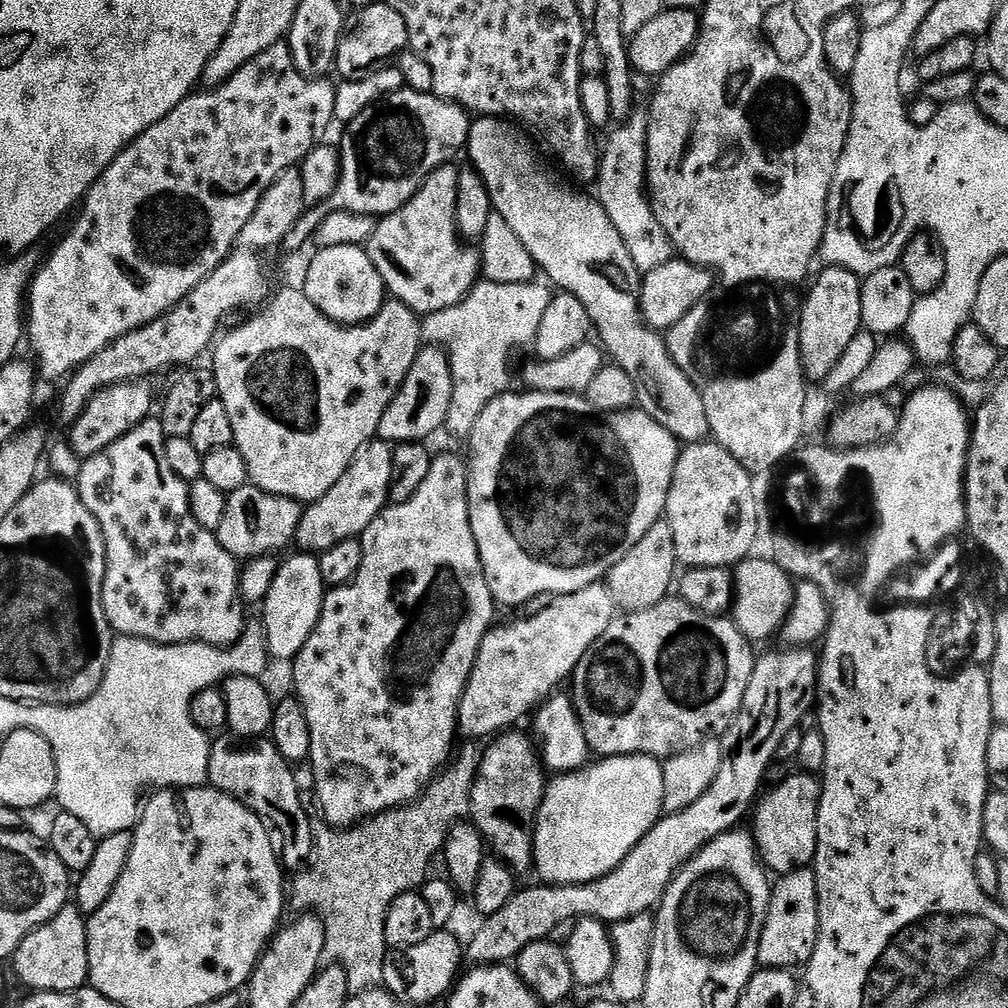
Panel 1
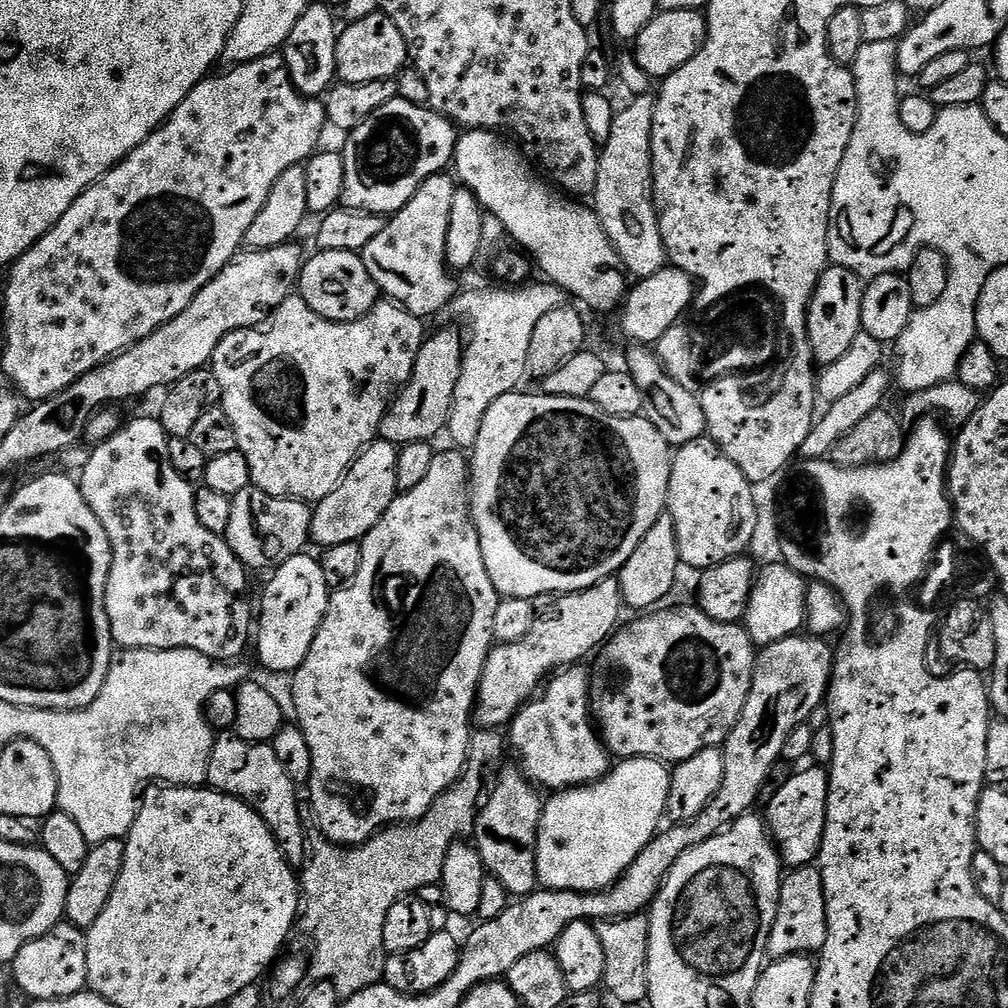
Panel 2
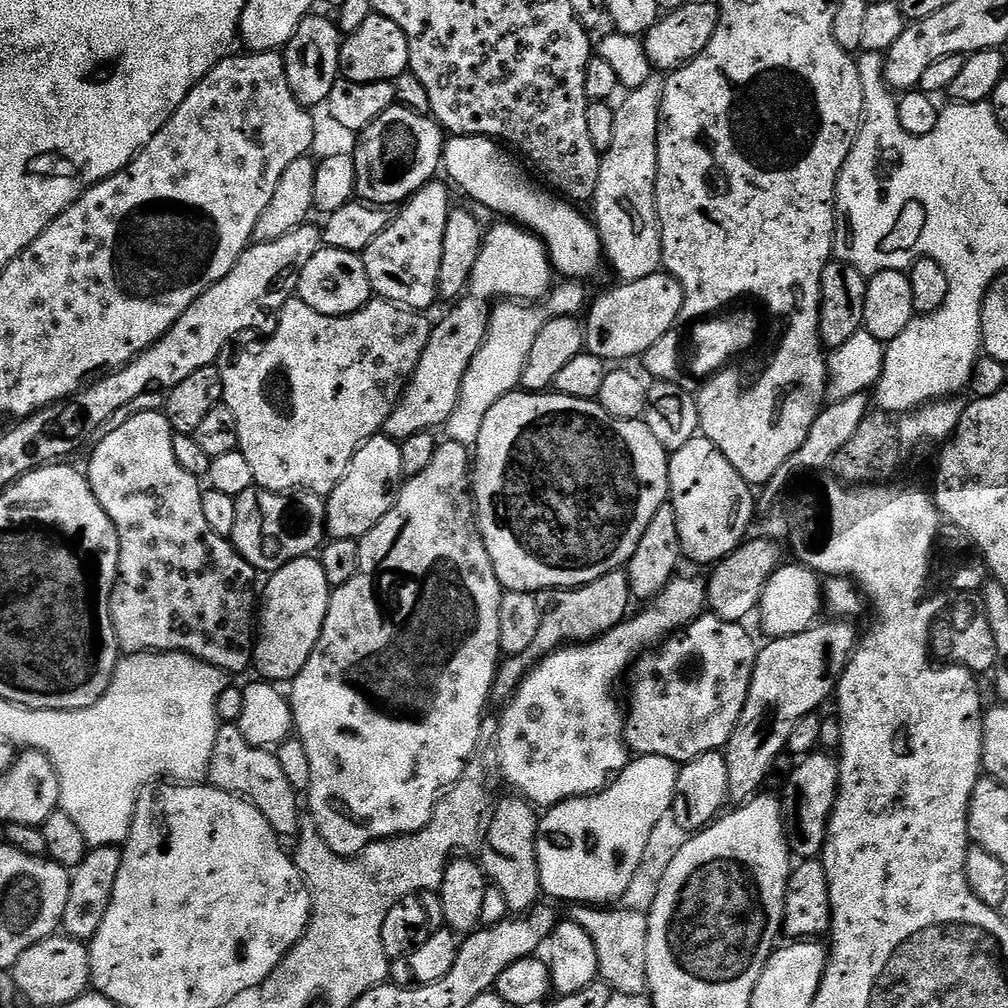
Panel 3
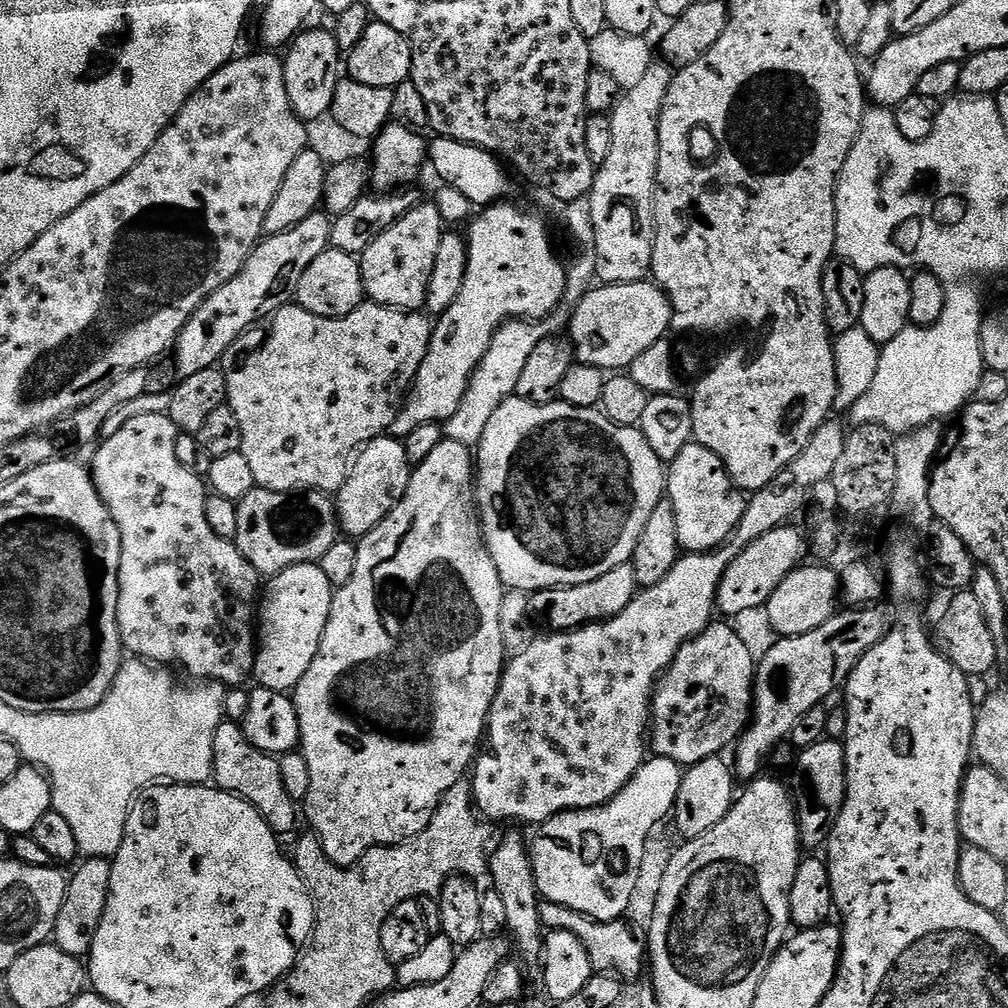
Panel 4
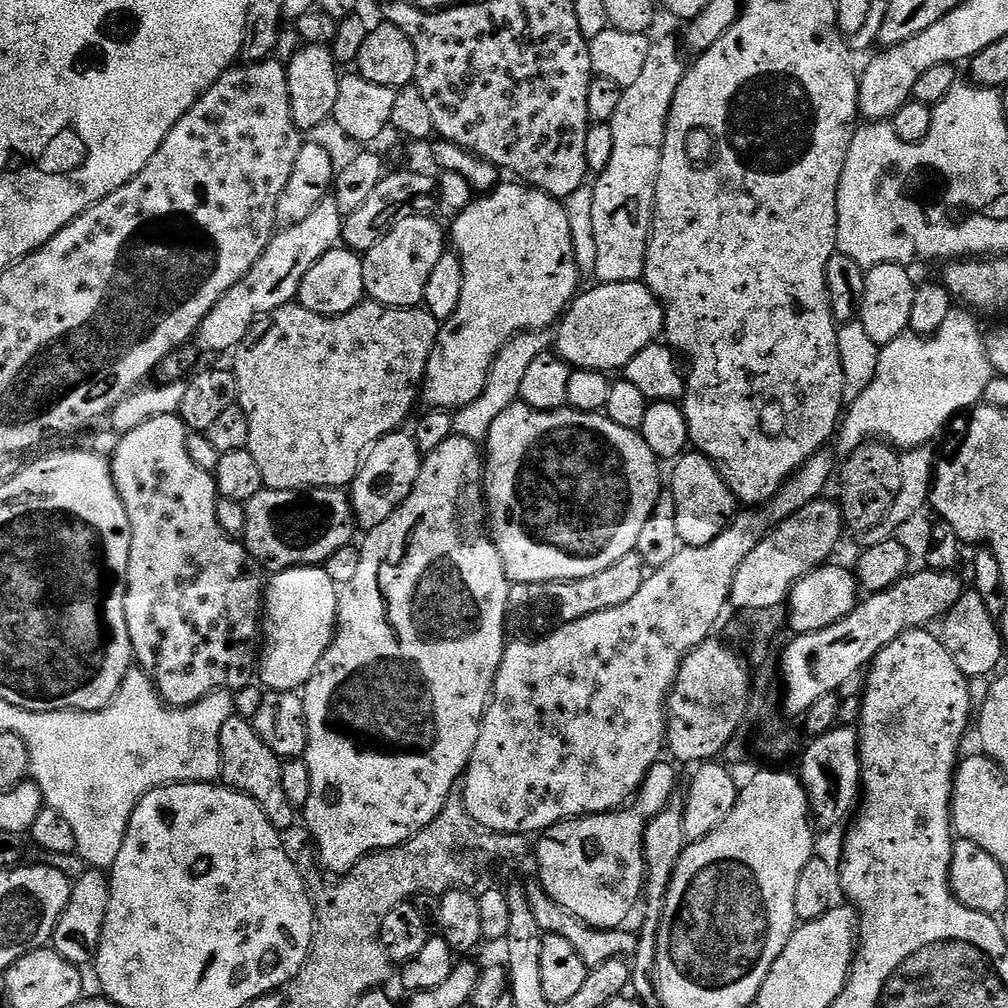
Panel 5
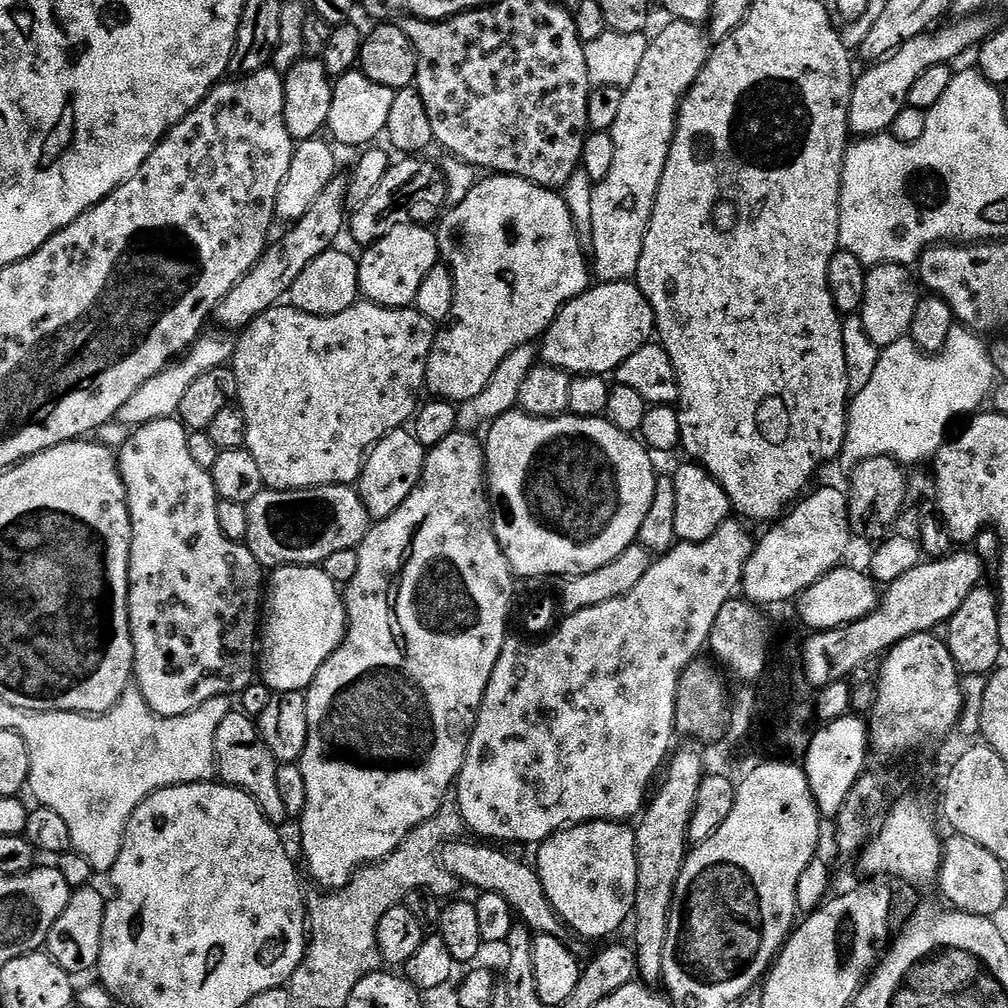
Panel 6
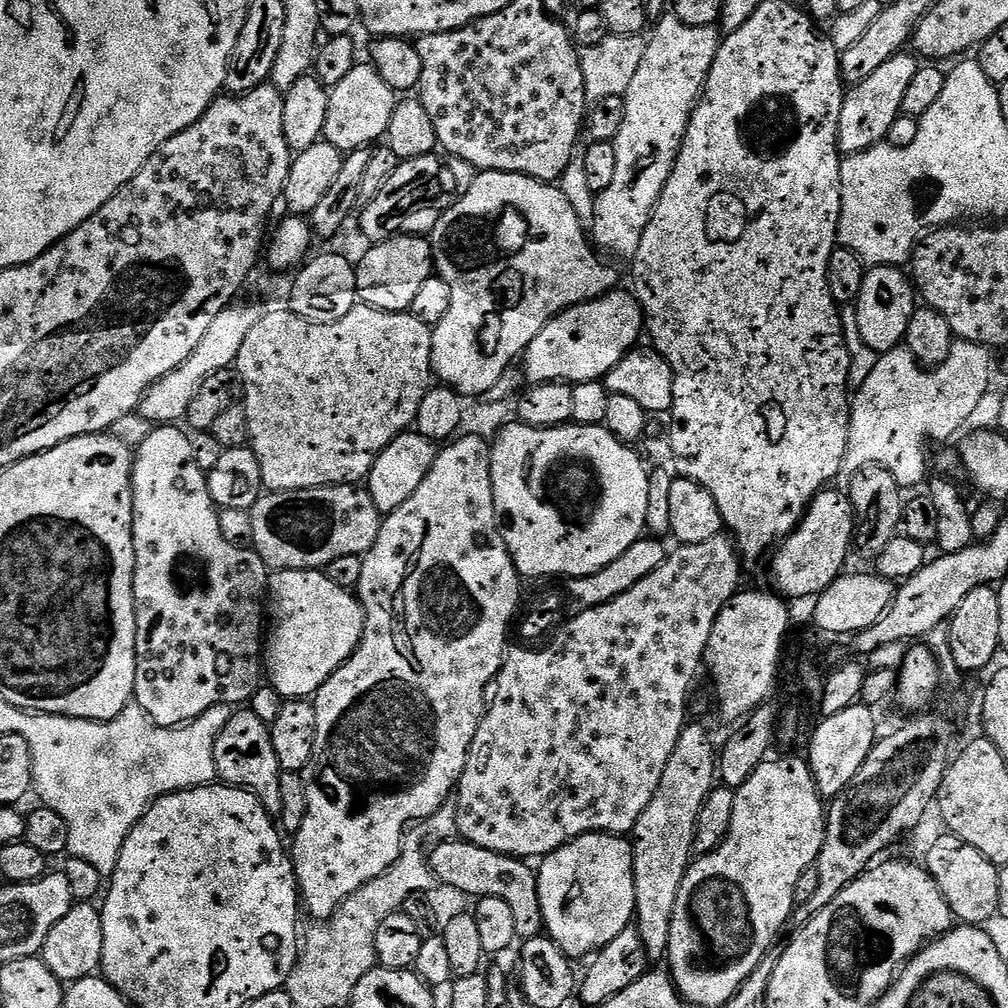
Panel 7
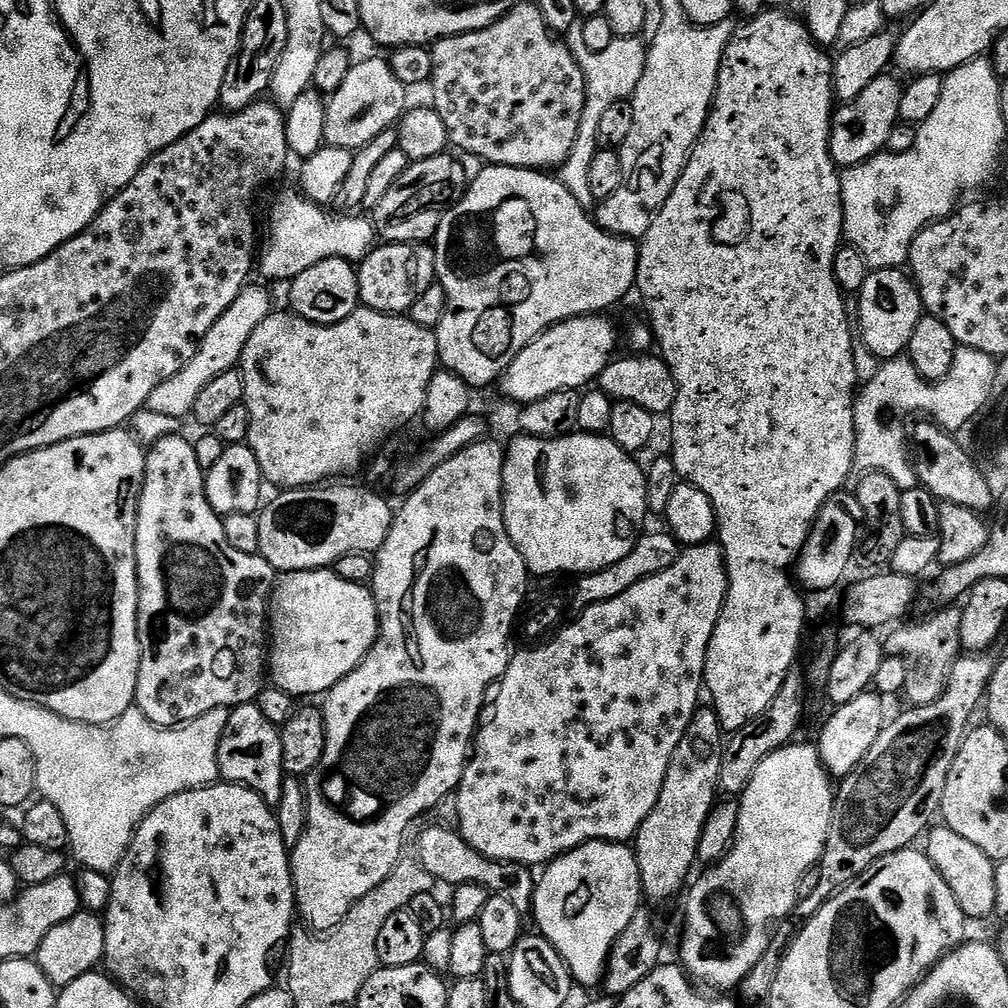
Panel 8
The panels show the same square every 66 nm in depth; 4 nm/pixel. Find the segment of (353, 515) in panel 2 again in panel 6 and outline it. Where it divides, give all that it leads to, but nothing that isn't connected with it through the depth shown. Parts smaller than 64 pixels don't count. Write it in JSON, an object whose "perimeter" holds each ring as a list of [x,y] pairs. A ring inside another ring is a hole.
{"perimeter":[[[407,427],[395,428],[372,447],[368,459],[364,462],[358,491],[373,521],[384,520],[390,514],[394,514],[394,510],[398,510],[398,506],[402,506],[402,502],[410,498],[414,486],[418,486],[422,478],[425,455],[426,450],[422,442],[418,442],[415,431]]]}

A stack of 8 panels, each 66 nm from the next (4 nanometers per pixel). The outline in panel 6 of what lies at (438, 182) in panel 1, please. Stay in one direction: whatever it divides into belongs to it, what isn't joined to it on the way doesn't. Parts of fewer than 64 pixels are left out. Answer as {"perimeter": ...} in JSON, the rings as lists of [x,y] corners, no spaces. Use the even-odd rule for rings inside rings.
{"perimeter":[[[403,224],[394,226],[378,242],[367,245],[359,253],[358,282],[365,301],[380,304],[383,308],[407,308],[415,305],[418,286],[422,278],[434,270],[441,259],[440,247],[435,231],[422,224]]]}

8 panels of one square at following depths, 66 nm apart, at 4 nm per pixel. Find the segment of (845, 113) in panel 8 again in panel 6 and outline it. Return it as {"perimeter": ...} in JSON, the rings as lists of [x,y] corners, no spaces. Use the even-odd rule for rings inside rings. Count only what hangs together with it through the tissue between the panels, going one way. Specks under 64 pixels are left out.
{"perimeter":[[[984,14],[966,16],[957,19],[957,24],[945,23],[945,28],[937,27],[929,30],[923,36],[910,38],[902,46],[898,46],[896,52],[891,52],[884,60],[877,60],[864,73],[855,77],[852,85],[852,97],[850,98],[850,110],[848,111],[848,127],[851,135],[856,138],[865,136],[879,136],[887,133],[892,127],[894,118],[902,114],[902,110],[908,107],[908,95],[914,86],[914,82],[930,66],[939,64],[951,65],[952,60],[959,58],[963,52],[975,49],[984,43],[994,31],[994,24],[988,21]]]}

